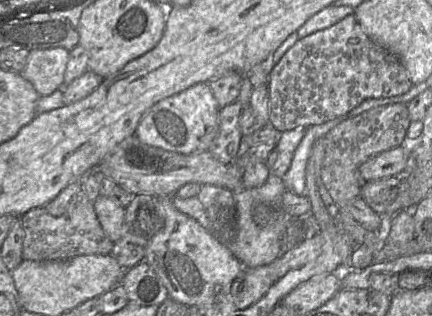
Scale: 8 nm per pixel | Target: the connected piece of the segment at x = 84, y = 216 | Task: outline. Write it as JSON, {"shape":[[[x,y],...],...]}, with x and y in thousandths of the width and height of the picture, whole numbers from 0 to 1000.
{"shape":[[[192,598],[171,617],[155,665],[137,687],[116,680],[100,652],[65,668],[46,690],[56,728],[56,823],[150,823],[188,807],[248,807],[257,801],[264,775],[225,690],[218,642]]]}

